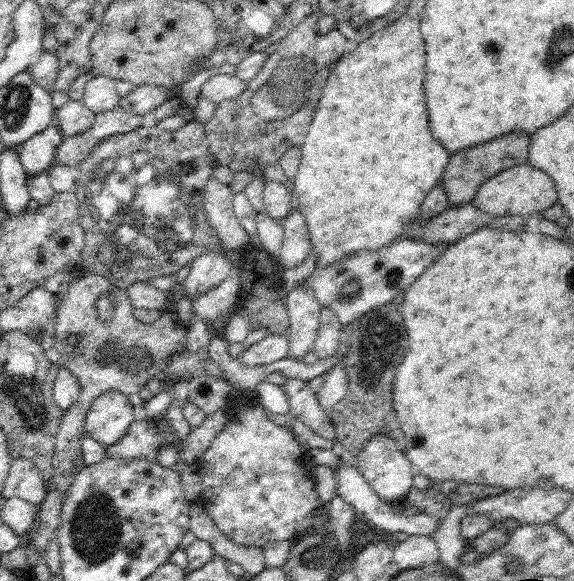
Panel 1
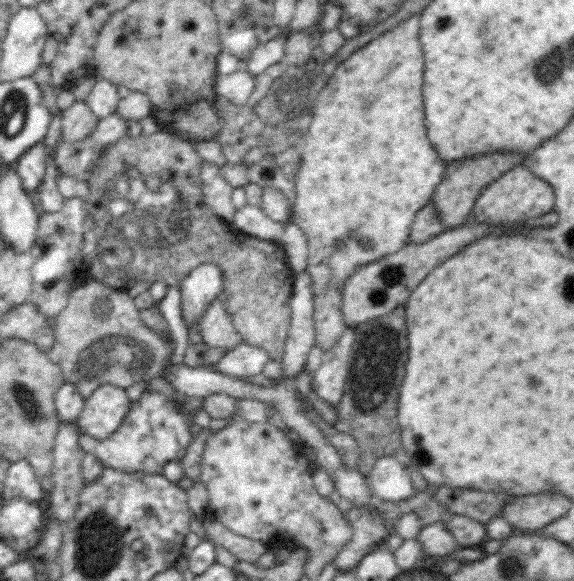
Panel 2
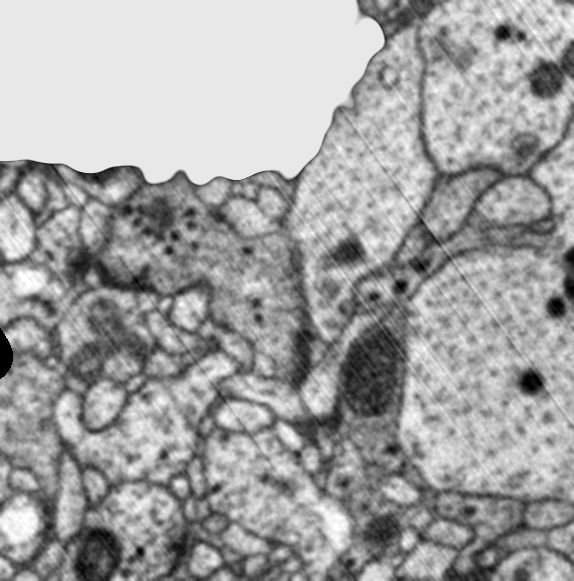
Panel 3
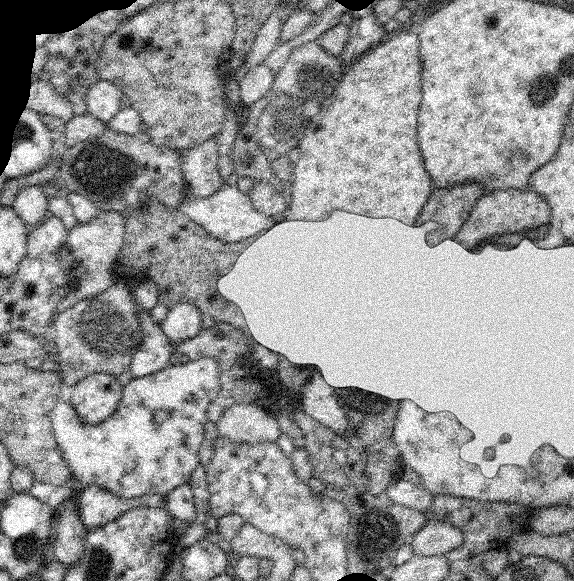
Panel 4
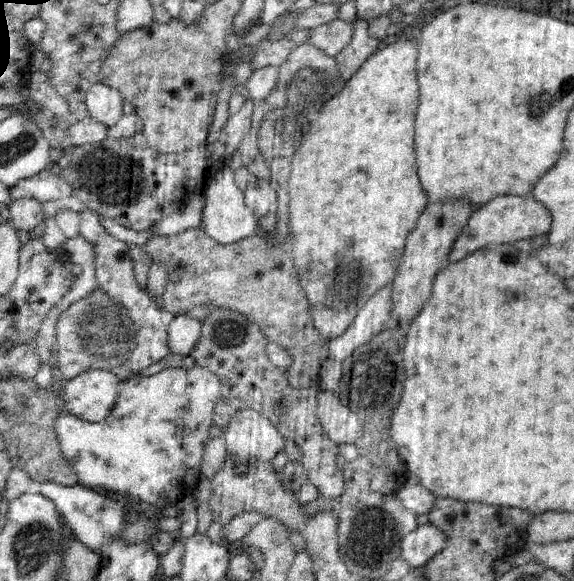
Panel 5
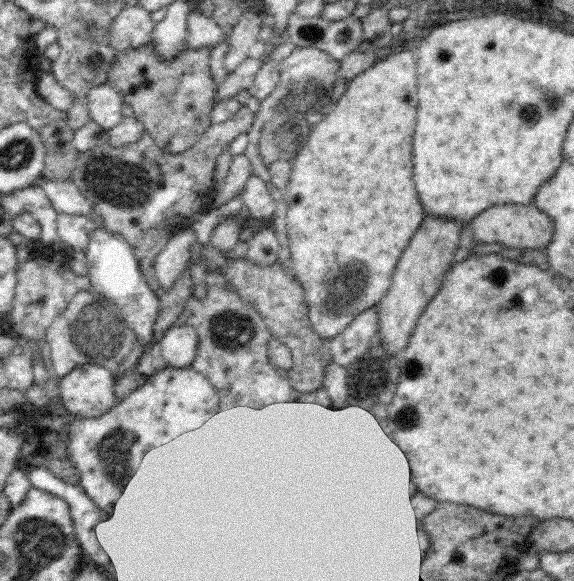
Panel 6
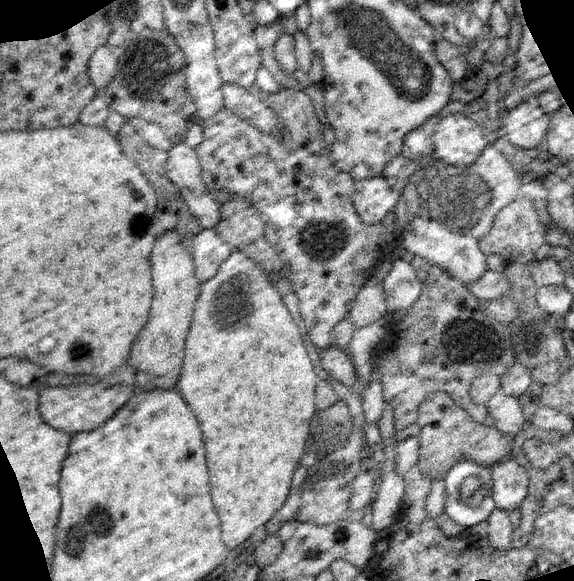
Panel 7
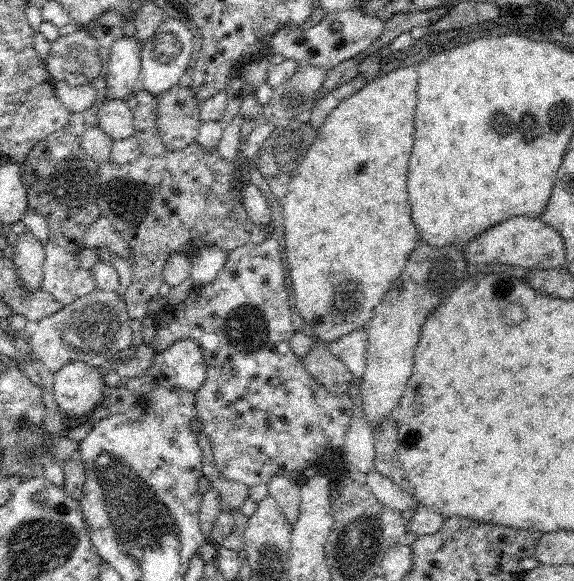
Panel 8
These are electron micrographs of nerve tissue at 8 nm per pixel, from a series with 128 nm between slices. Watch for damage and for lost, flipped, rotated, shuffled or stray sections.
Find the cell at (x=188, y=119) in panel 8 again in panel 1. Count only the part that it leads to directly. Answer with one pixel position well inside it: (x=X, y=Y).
(x=155, y=40)

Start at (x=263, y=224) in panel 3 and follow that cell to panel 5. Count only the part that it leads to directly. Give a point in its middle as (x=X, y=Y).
(x=226, y=217)

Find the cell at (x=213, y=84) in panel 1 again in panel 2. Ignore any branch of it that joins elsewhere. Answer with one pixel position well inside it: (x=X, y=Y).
(x=238, y=86)

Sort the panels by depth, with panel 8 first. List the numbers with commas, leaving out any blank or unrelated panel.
8, 7, 6, 5, 4, 3, 2, 1

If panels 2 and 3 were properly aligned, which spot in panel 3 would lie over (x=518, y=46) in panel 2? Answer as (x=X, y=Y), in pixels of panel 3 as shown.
(x=518, y=46)

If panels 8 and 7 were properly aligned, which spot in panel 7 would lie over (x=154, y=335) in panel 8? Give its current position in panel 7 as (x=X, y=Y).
(x=403, y=211)

